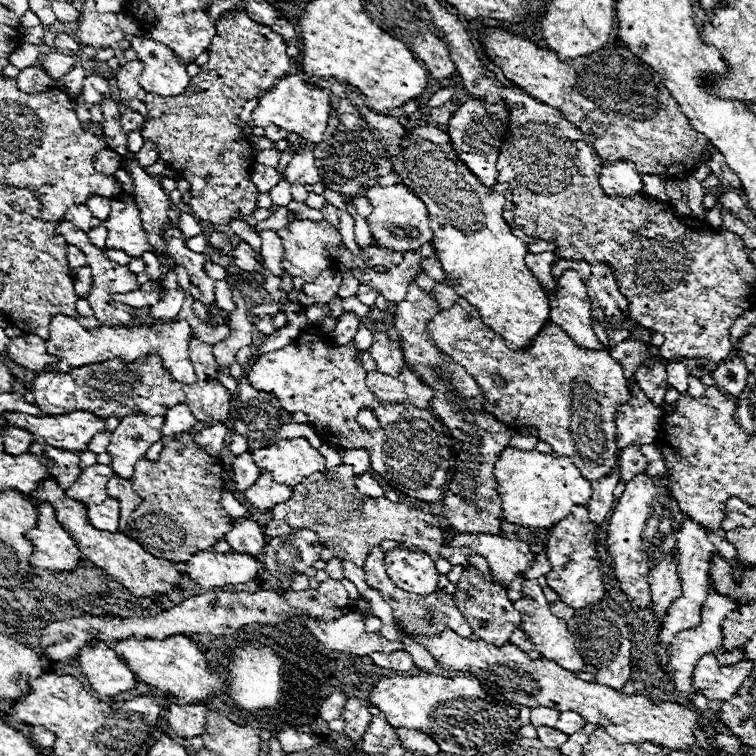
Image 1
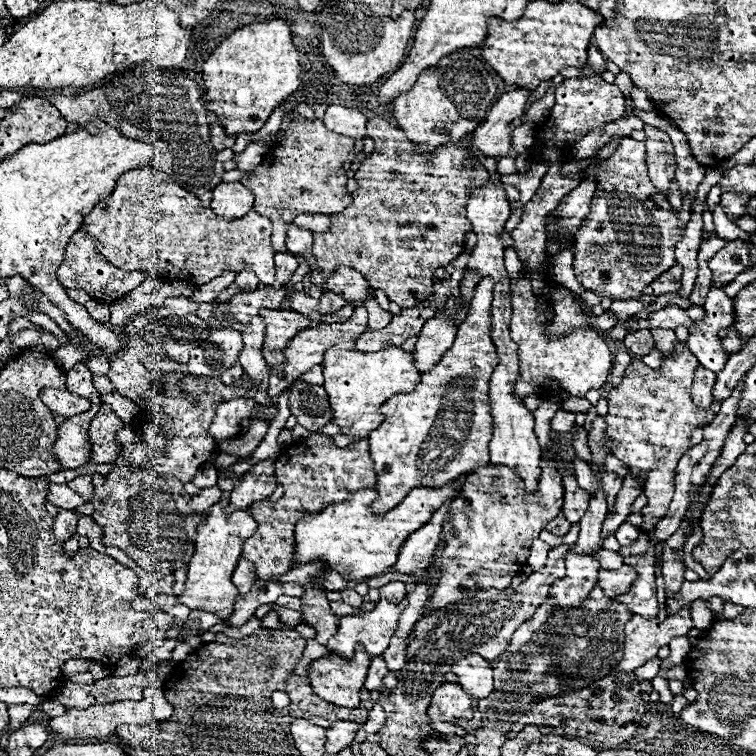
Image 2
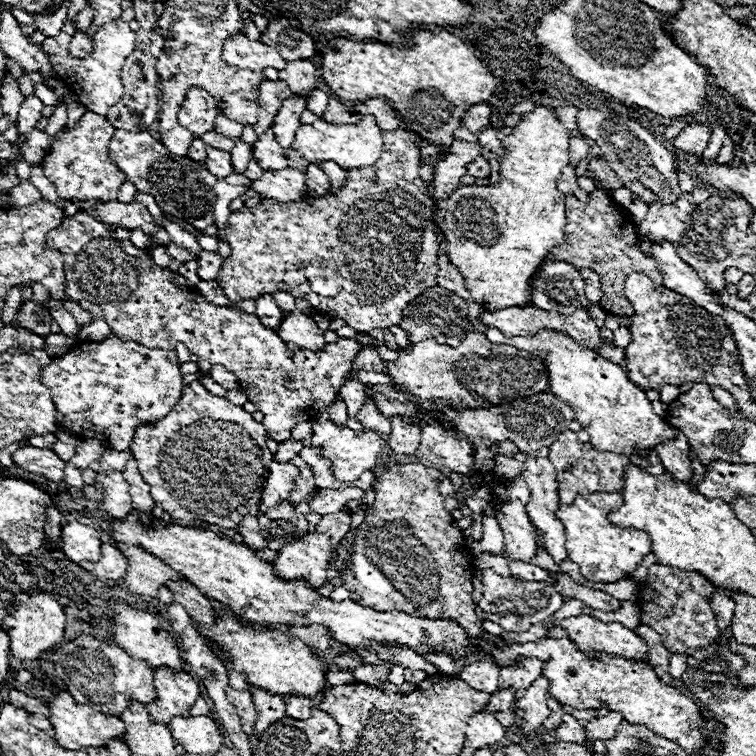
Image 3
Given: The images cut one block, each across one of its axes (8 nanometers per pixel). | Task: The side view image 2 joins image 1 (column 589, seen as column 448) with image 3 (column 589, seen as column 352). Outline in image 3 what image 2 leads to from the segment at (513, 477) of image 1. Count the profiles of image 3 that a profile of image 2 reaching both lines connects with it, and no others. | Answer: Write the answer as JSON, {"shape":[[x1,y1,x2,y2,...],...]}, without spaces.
{"shape":[[594,492,586,496,576,496,572,504,562,504,556,510,556,518,562,520,566,536,568,536,568,560,576,562,580,574,594,584,618,582,630,578,636,570,638,562,650,554,650,540,640,530,622,530,614,524,608,524,608,512,622,504,622,496,618,492]]}

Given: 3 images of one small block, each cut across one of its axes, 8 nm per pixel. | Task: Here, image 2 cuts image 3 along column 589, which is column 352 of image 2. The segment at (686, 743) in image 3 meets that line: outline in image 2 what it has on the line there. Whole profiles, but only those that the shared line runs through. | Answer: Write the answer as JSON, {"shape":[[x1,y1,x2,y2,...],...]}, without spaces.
{"shape":[[356,648,354,658,342,658,336,654,328,654,310,662,308,680,312,690,326,702,358,708,360,706,360,688,364,684,370,654,364,648]]}

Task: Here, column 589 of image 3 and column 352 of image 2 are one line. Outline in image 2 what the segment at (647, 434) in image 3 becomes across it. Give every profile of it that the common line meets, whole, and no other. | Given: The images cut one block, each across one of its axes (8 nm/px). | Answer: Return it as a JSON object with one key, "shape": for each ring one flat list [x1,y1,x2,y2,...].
{"shape":[[388,346,380,352,358,352,328,348,324,362,324,388,328,392,334,424,342,428,342,434,354,434,356,440,362,440,382,424,382,414,378,408,396,394,410,392,420,382,420,372,414,366,414,354,398,346]]}

